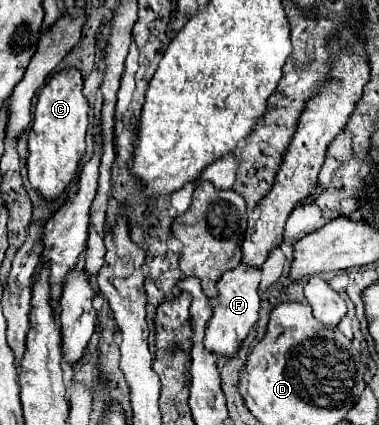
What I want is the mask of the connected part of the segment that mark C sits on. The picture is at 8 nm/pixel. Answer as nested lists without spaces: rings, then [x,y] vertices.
[[[77,69],[59,71],[41,89],[35,105],[35,117],[29,131],[27,171],[31,187],[37,193],[41,193],[45,201],[55,201],[57,197],[61,197],[65,187],[75,179],[79,163],[85,155],[89,103],[83,97],[81,89],[83,89],[83,77]]]

